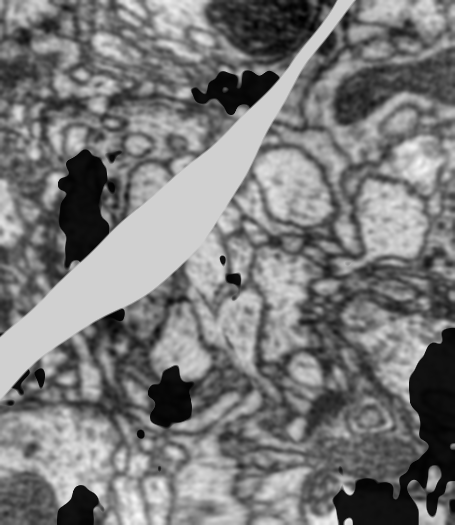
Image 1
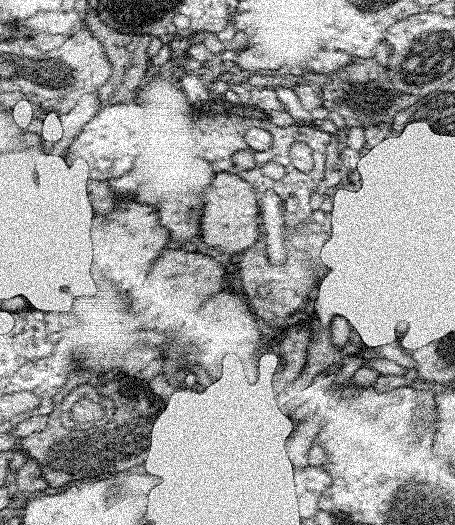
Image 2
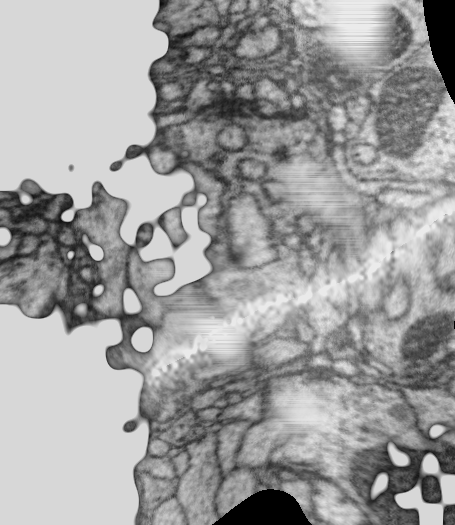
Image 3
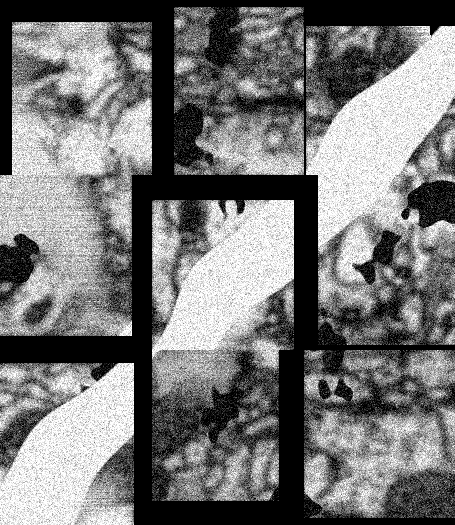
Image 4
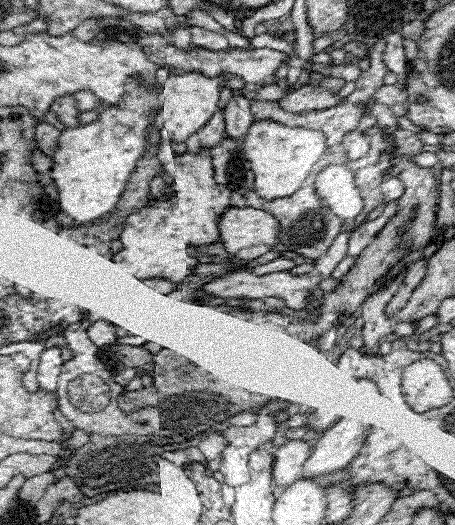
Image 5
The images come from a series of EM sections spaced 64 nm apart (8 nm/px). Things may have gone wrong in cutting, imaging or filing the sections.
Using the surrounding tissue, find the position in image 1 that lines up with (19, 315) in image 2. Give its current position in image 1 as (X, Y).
(409, 314)

